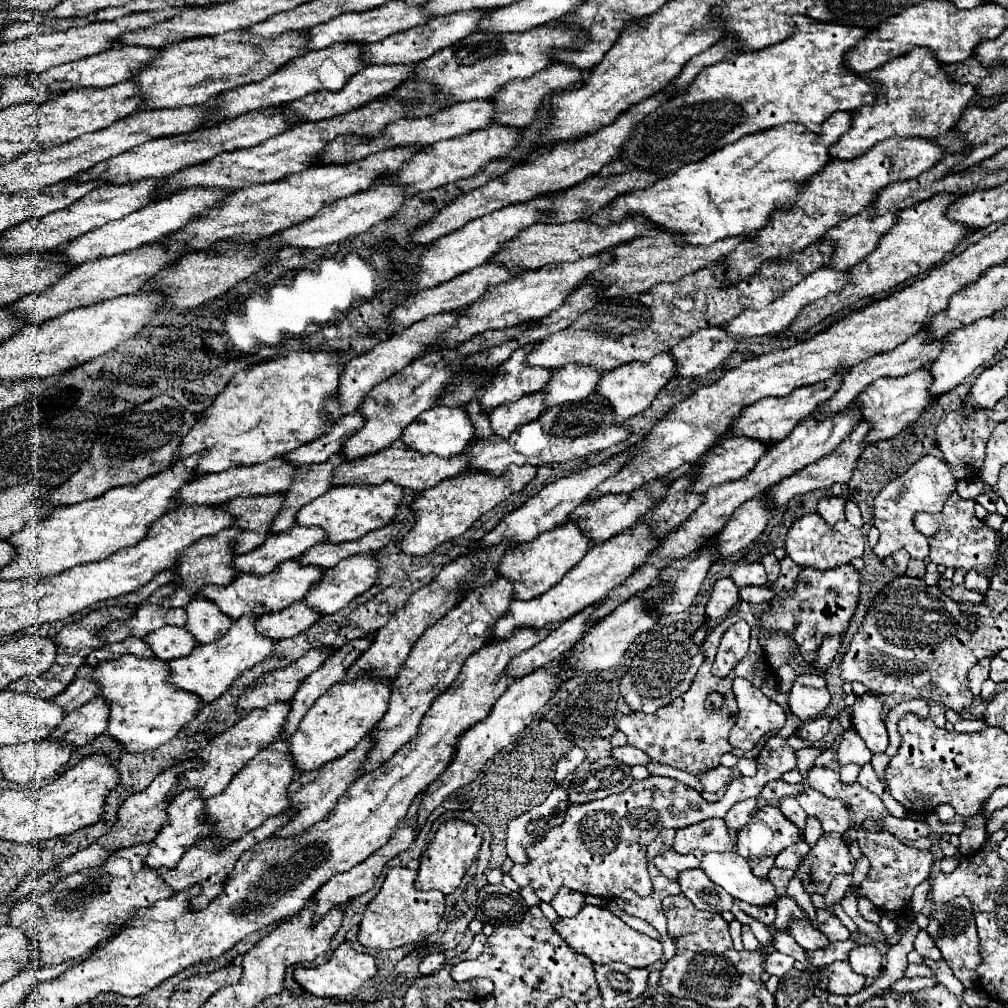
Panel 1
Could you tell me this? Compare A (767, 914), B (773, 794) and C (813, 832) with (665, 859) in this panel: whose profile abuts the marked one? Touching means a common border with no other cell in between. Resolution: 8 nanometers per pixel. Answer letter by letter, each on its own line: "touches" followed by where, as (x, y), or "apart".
A: apart
B: apart
C: apart

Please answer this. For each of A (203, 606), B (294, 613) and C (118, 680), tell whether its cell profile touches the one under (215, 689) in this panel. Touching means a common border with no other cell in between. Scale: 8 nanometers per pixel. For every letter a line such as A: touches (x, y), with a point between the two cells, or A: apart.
A: touches (218, 637)
B: touches (262, 634)
C: touches (181, 688)

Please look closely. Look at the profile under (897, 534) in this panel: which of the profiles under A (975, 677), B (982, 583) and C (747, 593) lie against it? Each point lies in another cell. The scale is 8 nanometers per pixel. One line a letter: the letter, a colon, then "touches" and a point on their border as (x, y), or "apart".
A: apart
B: apart
C: apart

